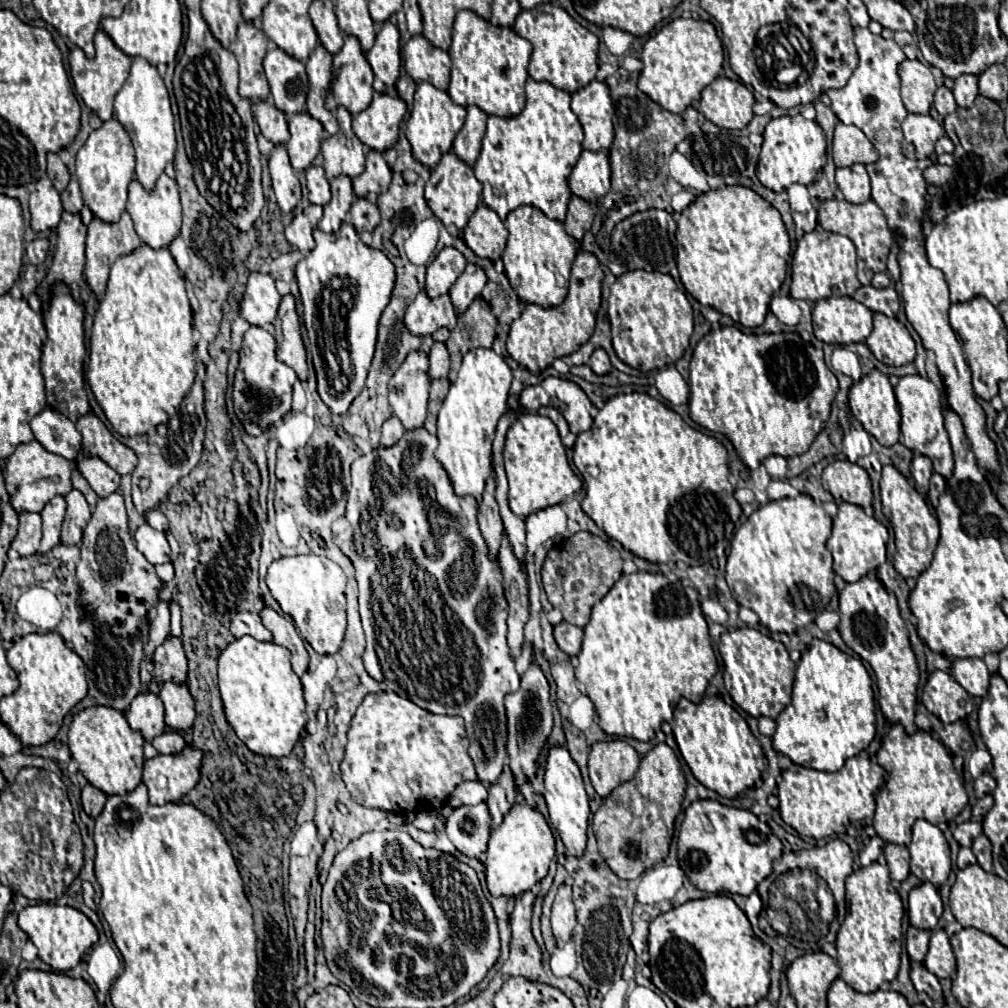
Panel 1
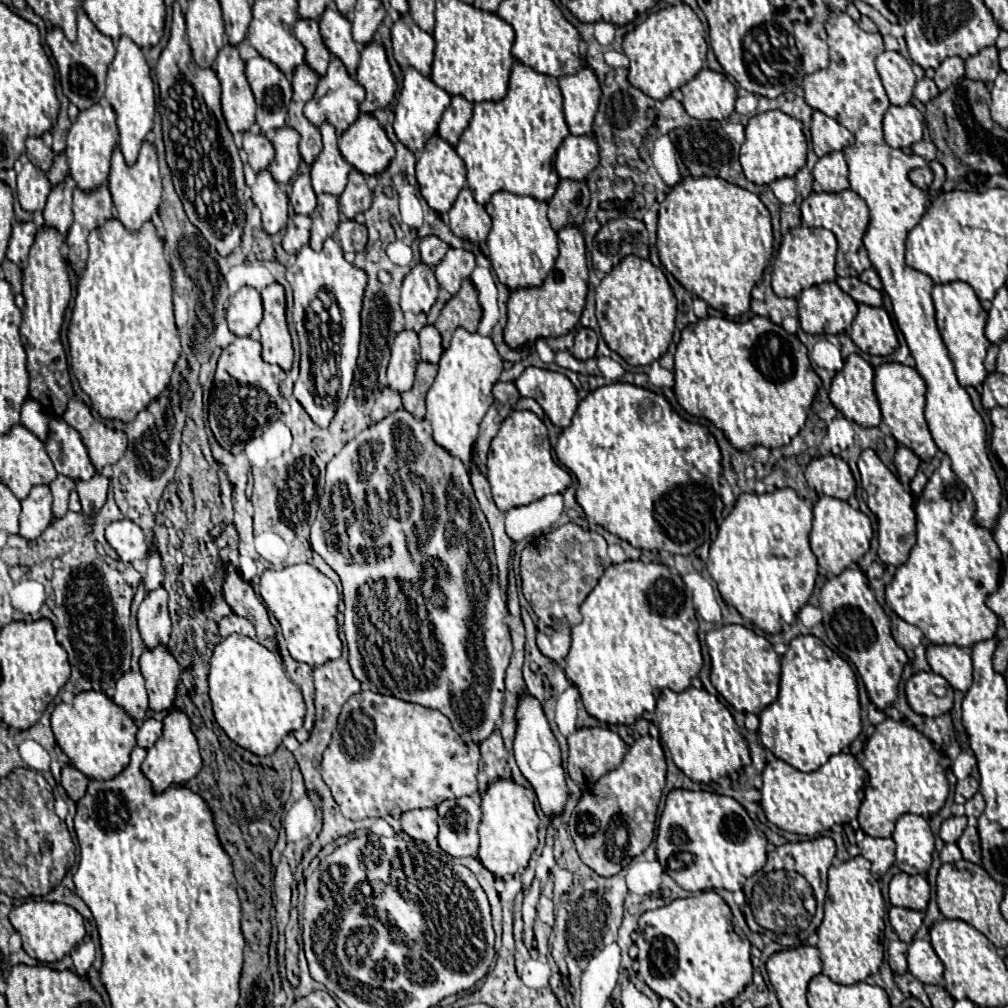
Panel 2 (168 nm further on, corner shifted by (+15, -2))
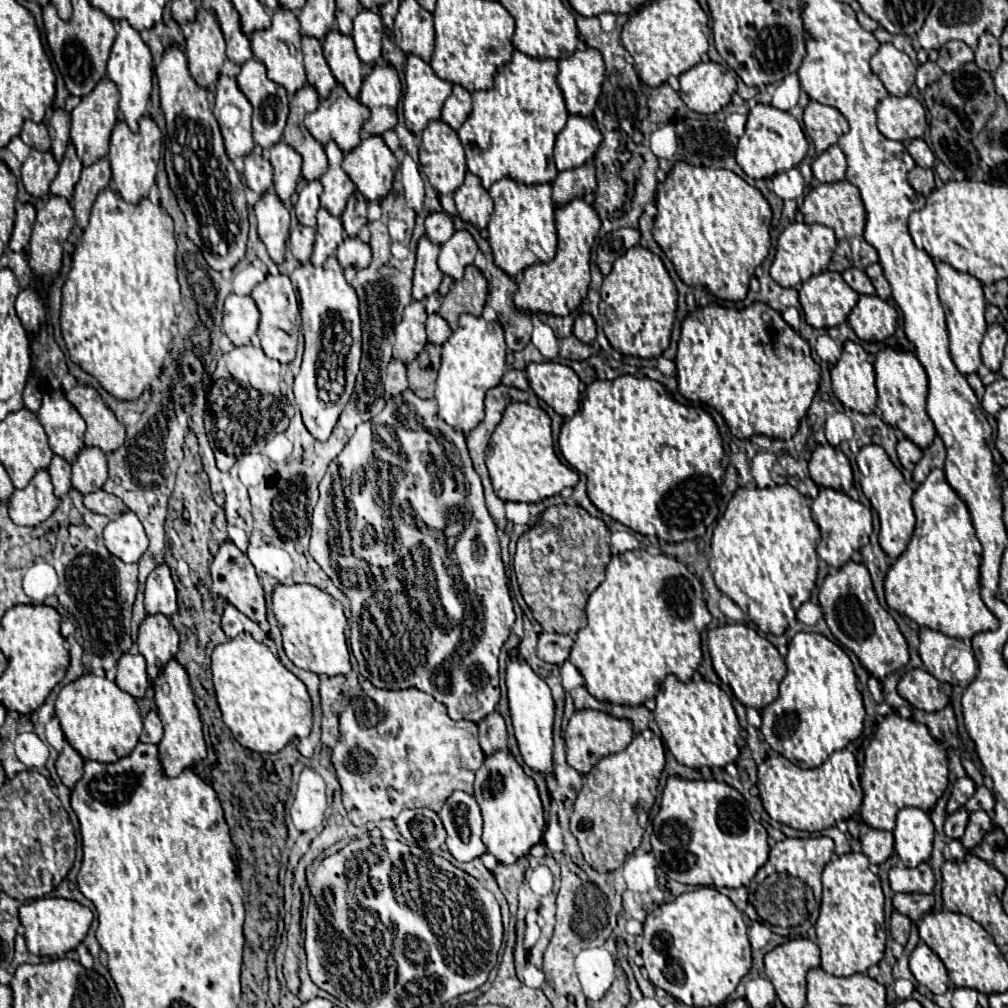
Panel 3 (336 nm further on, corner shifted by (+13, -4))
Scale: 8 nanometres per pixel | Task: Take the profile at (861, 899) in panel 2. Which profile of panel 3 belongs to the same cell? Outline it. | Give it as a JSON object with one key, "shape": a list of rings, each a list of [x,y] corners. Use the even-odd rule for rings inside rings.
{"shape":[[[848,852],[828,862],[822,872],[822,906],[816,922],[818,946],[822,950],[822,970],[834,976],[866,972],[884,956],[884,894],[880,878],[870,872],[870,862],[862,852]]]}

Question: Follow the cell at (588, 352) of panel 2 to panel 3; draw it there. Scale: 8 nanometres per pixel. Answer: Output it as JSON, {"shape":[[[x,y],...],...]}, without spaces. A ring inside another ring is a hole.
{"shape":[[[580,312],[576,316],[574,334],[586,344],[592,344],[592,340],[596,338],[596,324],[594,324],[594,318],[588,312]]]}

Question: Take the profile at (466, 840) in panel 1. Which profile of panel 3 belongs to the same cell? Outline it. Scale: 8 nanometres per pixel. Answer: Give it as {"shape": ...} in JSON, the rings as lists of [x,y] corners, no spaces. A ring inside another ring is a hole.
{"shape":[[[454,792],[438,816],[448,832],[446,846],[456,860],[468,862],[486,852],[486,846],[482,844],[482,816],[474,796]]]}

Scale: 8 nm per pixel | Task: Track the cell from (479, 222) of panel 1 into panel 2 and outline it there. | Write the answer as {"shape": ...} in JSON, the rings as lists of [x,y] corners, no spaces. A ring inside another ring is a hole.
{"shape":[[[464,188],[460,192],[460,196],[454,202],[454,206],[450,208],[448,216],[450,216],[448,226],[454,232],[454,236],[458,236],[462,240],[470,240],[474,244],[486,242],[492,222],[490,222],[486,208],[474,200],[474,196],[468,188]]]}

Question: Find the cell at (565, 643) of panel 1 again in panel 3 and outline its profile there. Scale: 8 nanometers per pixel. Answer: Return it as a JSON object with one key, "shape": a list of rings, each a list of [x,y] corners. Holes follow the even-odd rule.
{"shape":[[[542,632],[542,634],[538,636],[536,652],[538,652],[538,658],[540,658],[540,660],[546,660],[546,662],[550,662],[550,664],[558,664],[558,666],[560,666],[564,660],[568,660],[572,644],[574,644],[572,636]]]}

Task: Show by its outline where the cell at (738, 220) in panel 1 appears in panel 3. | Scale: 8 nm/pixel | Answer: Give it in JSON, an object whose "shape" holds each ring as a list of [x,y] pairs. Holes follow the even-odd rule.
{"shape":[[[674,162],[662,186],[658,184],[656,208],[658,214],[654,218],[652,234],[664,254],[672,260],[678,276],[688,286],[704,286],[720,300],[744,300],[756,266],[764,262],[770,250],[768,226],[772,220],[772,210],[762,192],[726,168],[706,168],[692,166],[688,162]]]}

